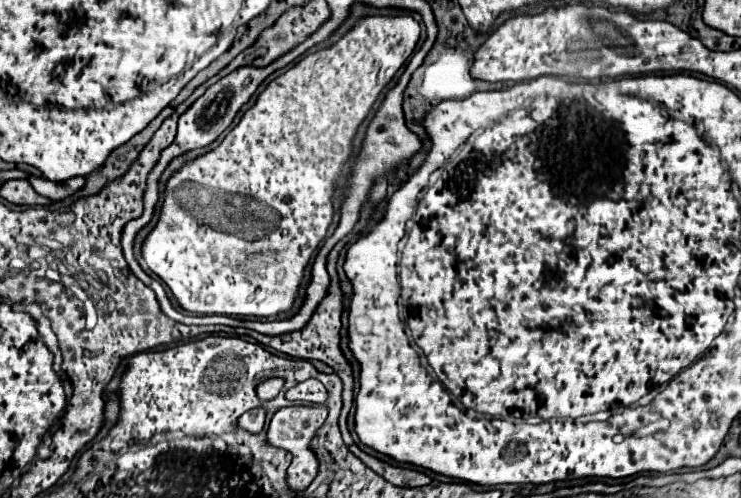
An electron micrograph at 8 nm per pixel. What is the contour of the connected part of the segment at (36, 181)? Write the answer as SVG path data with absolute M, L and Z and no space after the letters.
M31 175L29 183L31 183L31 187L39 195L43 195L47 199L65 199L71 193L75 193L77 189L81 189L83 183L85 183L85 179L83 177L71 177L65 183L55 183L55 181L49 181L47 177L35 177L35 175Z

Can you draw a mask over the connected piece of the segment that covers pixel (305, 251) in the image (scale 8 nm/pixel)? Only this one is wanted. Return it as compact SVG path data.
M409 13L395 15L395 17L391 17L391 15L359 17L357 23L351 27L351 31L347 31L335 45L305 55L289 71L285 71L281 77L273 79L259 93L255 105L243 113L241 121L219 143L219 147L187 161L179 171L175 171L169 177L169 181L165 183L165 199L163 199L163 205L159 211L159 221L143 239L141 253L143 253L147 267L165 281L165 285L171 289L173 297L185 311L201 313L201 315L229 315L229 317L271 317L271 315L279 315L279 313L289 313L293 309L295 299L299 295L301 281L305 277L305 267L309 265L311 257L323 243L327 229L333 221L333 213L335 213L333 197L337 191L337 179L339 179L343 167L347 165L347 161L351 159L351 153L353 153L351 145L357 135L357 129L365 121L369 111L373 109L381 91L389 85L389 81L395 77L395 73L413 55L419 37L421 37L421 23Z

